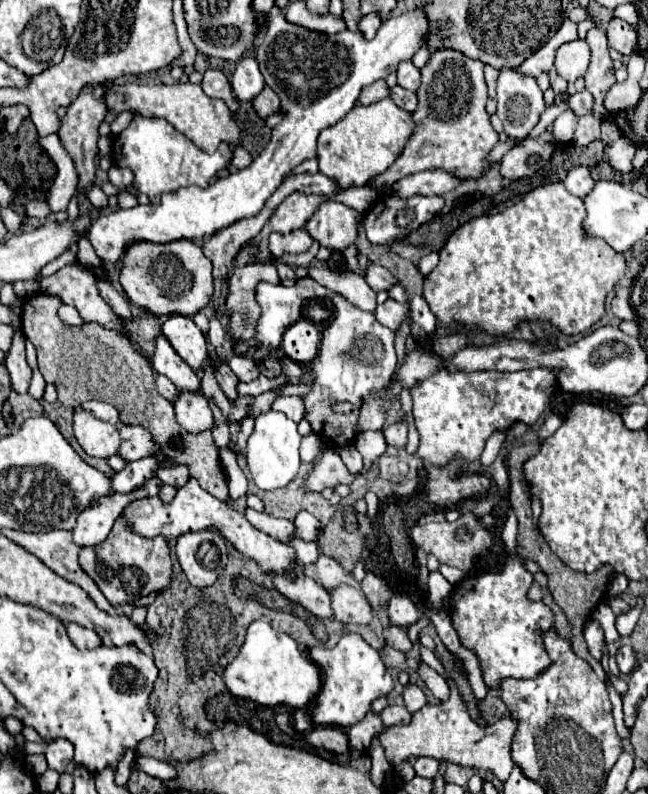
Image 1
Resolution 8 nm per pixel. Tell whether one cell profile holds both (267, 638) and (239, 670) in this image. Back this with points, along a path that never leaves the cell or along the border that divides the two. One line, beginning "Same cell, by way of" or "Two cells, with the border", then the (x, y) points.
Same cell, by way of (245, 668)

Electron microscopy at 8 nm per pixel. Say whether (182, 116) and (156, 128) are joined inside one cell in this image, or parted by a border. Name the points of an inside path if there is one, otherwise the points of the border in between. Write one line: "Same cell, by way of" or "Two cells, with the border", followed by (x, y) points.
Two cells, with the border (135, 116), (165, 119), (180, 133), (184, 133), (200, 149), (206, 151), (206, 153), (215, 153), (220, 143), (227, 143), (233, 148)

